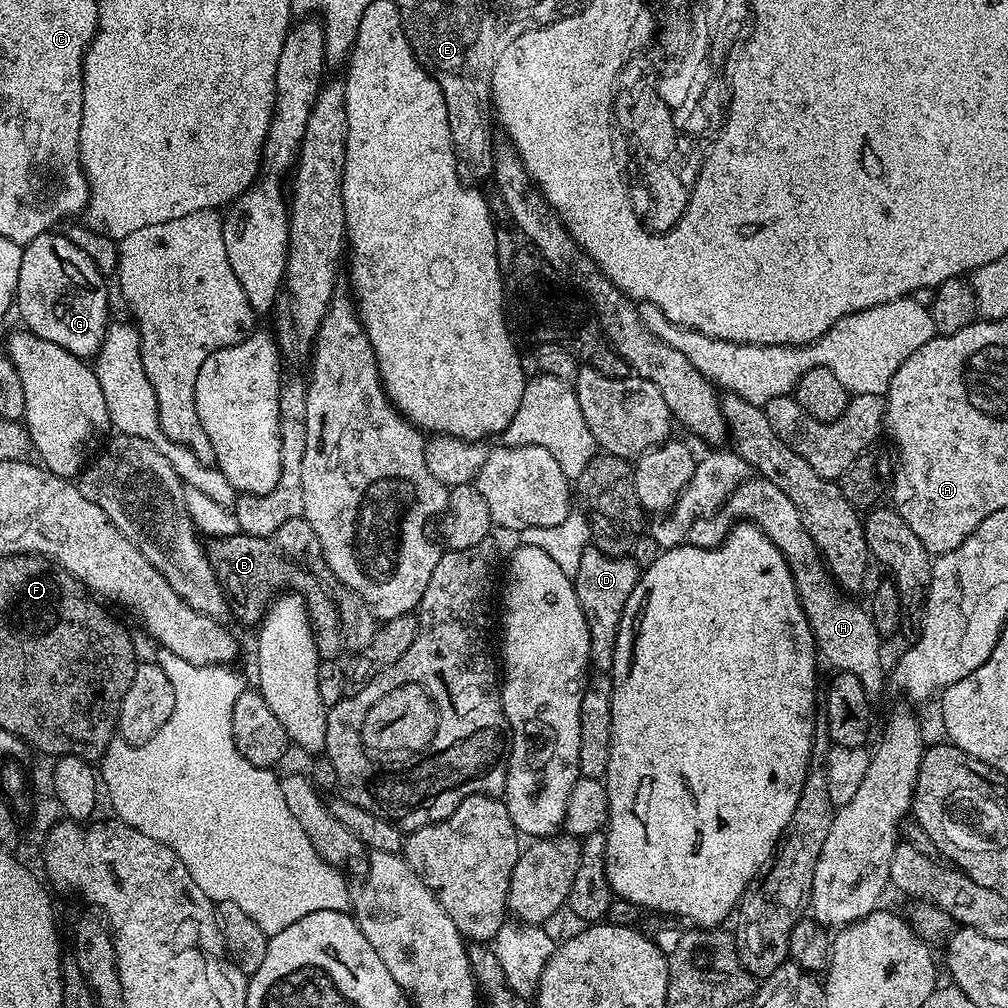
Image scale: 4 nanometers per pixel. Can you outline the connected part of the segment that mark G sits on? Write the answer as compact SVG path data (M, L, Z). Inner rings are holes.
M87 251L80 256L28 256L24 252L14 308L20 311L27 331L81 358L95 357L108 333L108 288Z

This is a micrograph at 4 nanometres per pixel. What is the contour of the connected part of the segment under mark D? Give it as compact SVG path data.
M590 546L582 554L578 574L574 578L578 602L584 615L588 617L588 634L592 645L588 651L591 667L597 673L611 673L614 666L614 646L618 626L622 622L622 610L640 580L641 565L636 565L628 556L608 556L595 546Z

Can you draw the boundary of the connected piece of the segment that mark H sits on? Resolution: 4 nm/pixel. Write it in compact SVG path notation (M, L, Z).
M749 475L748 479L737 484L736 489L728 495L728 499L716 509L713 515L699 516L692 523L686 534L687 543L693 548L717 548L737 522L757 524L766 534L766 538L770 538L774 542L774 546L778 546L782 550L792 571L792 577L798 590L798 598L802 602L802 610L810 622L810 630L816 639L819 655L823 659L825 656L833 664L833 669L854 674L854 678L858 678L858 682L862 682L862 690L866 690L869 700L879 701L879 696L884 692L884 684L886 688L886 668L884 672L884 660L880 657L882 638L874 626L872 613L865 605L863 608L862 605L840 596L844 594L834 583L828 567L824 565L824 559L820 556L820 551L814 546L814 542L806 530L806 526L802 526L802 518L798 514L798 509L794 507L794 502L790 502L790 498L786 498L786 494L782 494L782 490L778 490L778 486L774 486L774 482L770 482L765 476Z

